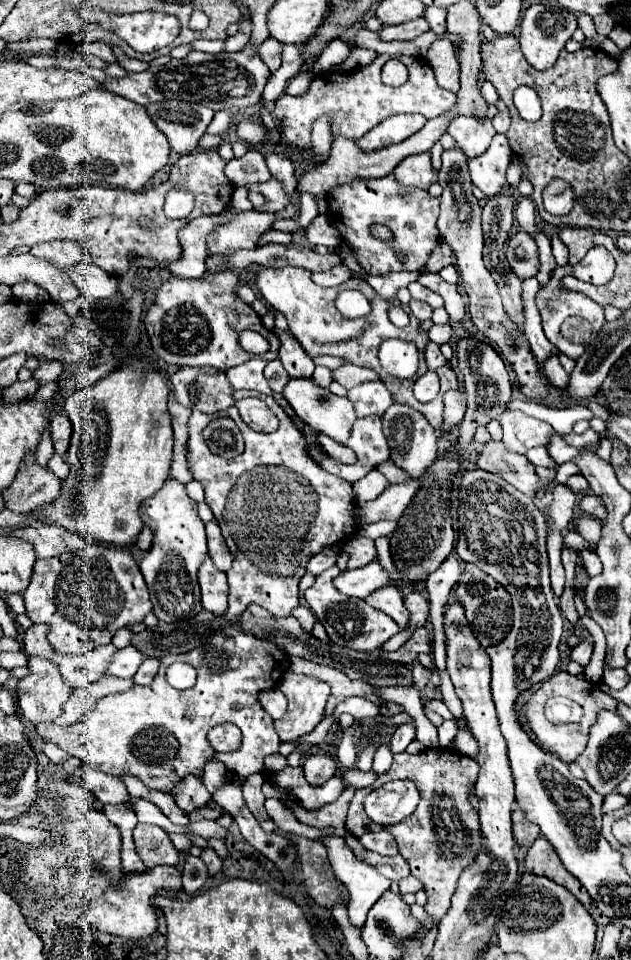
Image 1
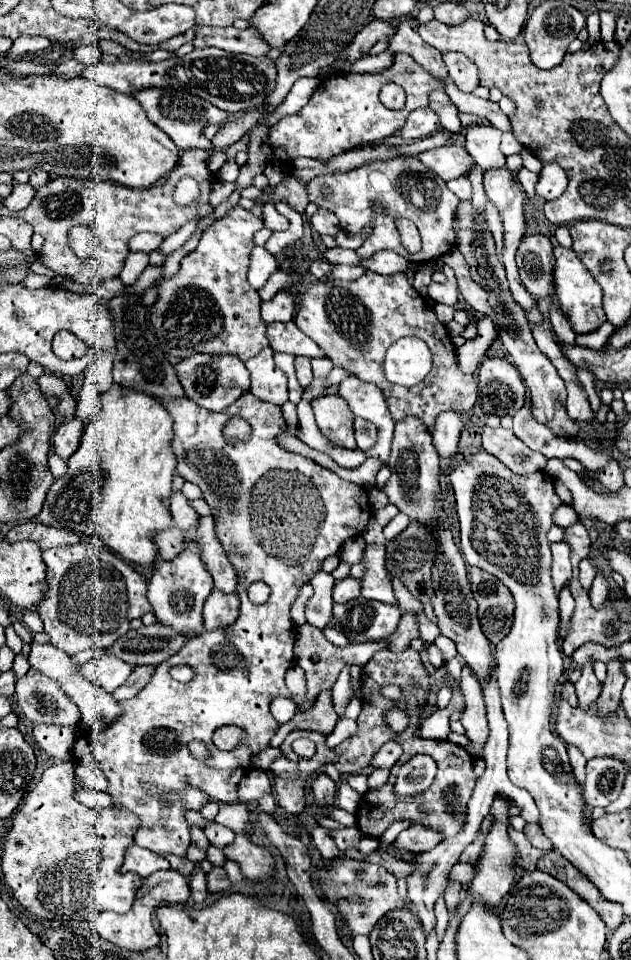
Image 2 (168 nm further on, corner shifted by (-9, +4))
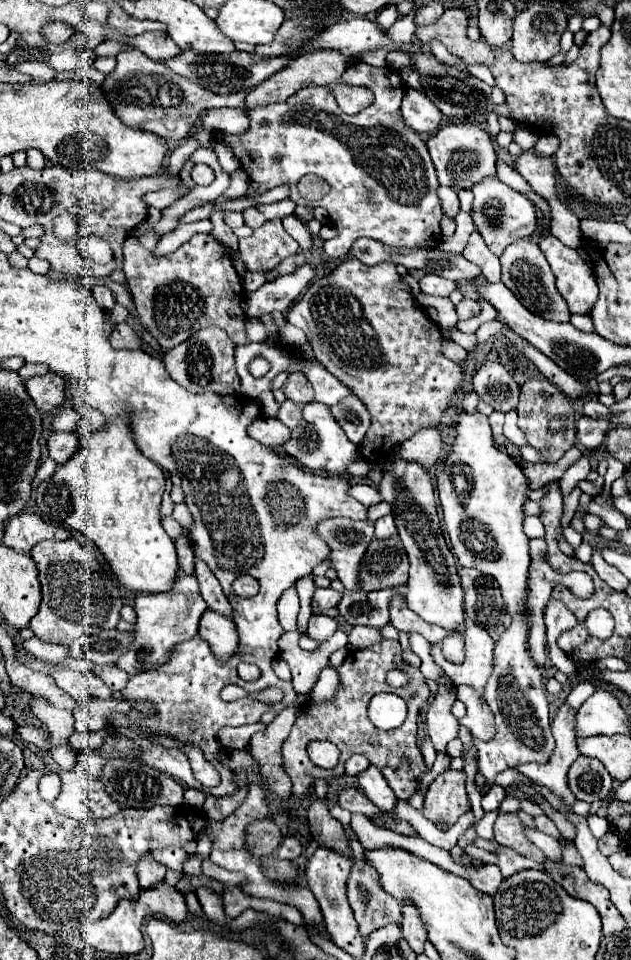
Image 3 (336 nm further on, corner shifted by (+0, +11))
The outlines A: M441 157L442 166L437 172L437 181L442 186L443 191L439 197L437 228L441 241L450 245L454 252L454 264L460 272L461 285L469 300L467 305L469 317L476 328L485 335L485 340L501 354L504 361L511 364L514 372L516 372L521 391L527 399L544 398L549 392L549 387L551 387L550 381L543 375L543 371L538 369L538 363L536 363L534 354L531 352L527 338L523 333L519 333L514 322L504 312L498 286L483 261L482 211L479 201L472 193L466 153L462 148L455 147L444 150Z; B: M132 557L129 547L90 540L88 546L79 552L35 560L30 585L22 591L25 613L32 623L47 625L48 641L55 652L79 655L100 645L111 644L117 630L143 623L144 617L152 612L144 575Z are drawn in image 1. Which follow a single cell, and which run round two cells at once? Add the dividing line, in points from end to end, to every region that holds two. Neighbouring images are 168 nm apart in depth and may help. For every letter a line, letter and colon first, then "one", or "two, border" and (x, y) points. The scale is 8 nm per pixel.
A: one
B: one

